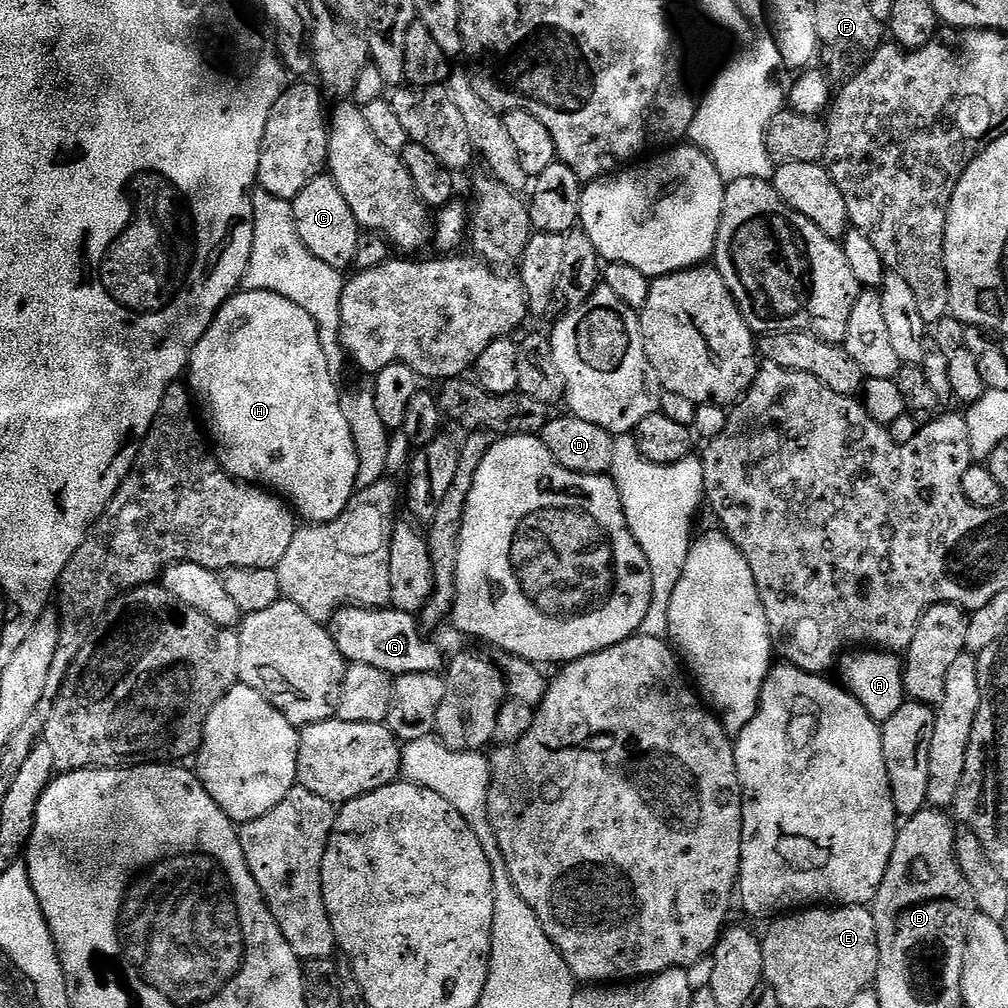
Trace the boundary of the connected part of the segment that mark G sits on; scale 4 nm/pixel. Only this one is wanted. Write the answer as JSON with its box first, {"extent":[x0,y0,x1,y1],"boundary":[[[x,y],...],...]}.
{"extent":[330,608,446,677],"boundary":[[[337,608],[330,617],[330,631],[338,650],[348,664],[375,666],[377,670],[389,672],[392,677],[418,674],[419,672],[439,673],[445,667],[446,656],[432,640],[423,636],[422,625],[413,613],[400,612],[397,608]]]}

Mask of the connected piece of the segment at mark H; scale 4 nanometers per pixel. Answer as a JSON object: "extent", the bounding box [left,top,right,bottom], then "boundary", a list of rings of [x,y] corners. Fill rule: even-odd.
{"extent":[186,291,358,524],"boundary":[[[237,291],[219,308],[212,320],[212,325],[206,330],[206,334],[202,334],[200,341],[192,348],[192,357],[188,360],[186,369],[186,380],[193,393],[201,392],[208,399],[208,416],[212,419],[212,440],[216,443],[214,456],[220,467],[229,476],[235,476],[237,480],[249,484],[263,485],[268,490],[275,490],[291,505],[295,515],[308,524],[325,524],[338,518],[338,514],[342,514],[342,510],[346,510],[346,506],[356,492],[355,474],[358,470],[358,456],[355,452],[354,440],[351,438],[350,426],[346,424],[345,415],[342,414],[340,405],[342,392],[340,388],[336,389],[337,377],[332,376],[326,364],[322,346],[318,342],[318,330],[310,318],[310,314],[306,314],[306,310],[302,310],[302,306],[294,306],[294,302],[273,292]]]}

